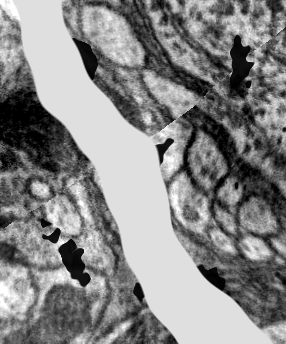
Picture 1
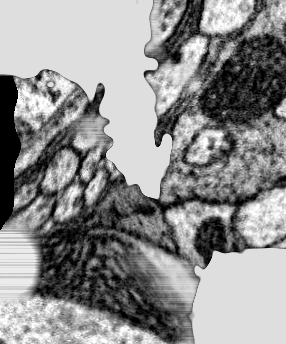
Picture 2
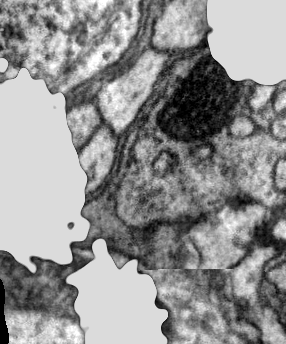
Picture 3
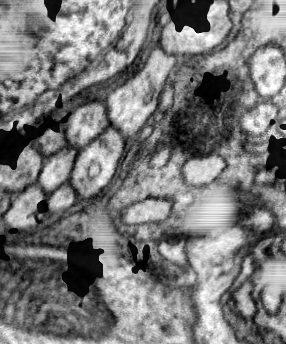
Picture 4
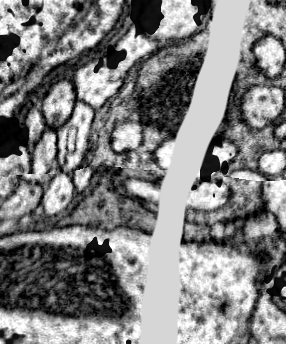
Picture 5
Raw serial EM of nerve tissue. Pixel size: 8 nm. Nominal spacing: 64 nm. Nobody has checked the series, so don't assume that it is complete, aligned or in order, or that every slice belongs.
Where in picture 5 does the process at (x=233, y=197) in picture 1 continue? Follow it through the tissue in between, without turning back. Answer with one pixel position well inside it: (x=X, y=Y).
(x=34, y=124)

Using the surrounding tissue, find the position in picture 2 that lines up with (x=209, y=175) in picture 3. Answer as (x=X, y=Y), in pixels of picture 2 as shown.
(x=257, y=157)

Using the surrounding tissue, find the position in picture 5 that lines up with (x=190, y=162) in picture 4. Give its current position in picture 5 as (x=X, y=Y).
(x=166, y=145)

